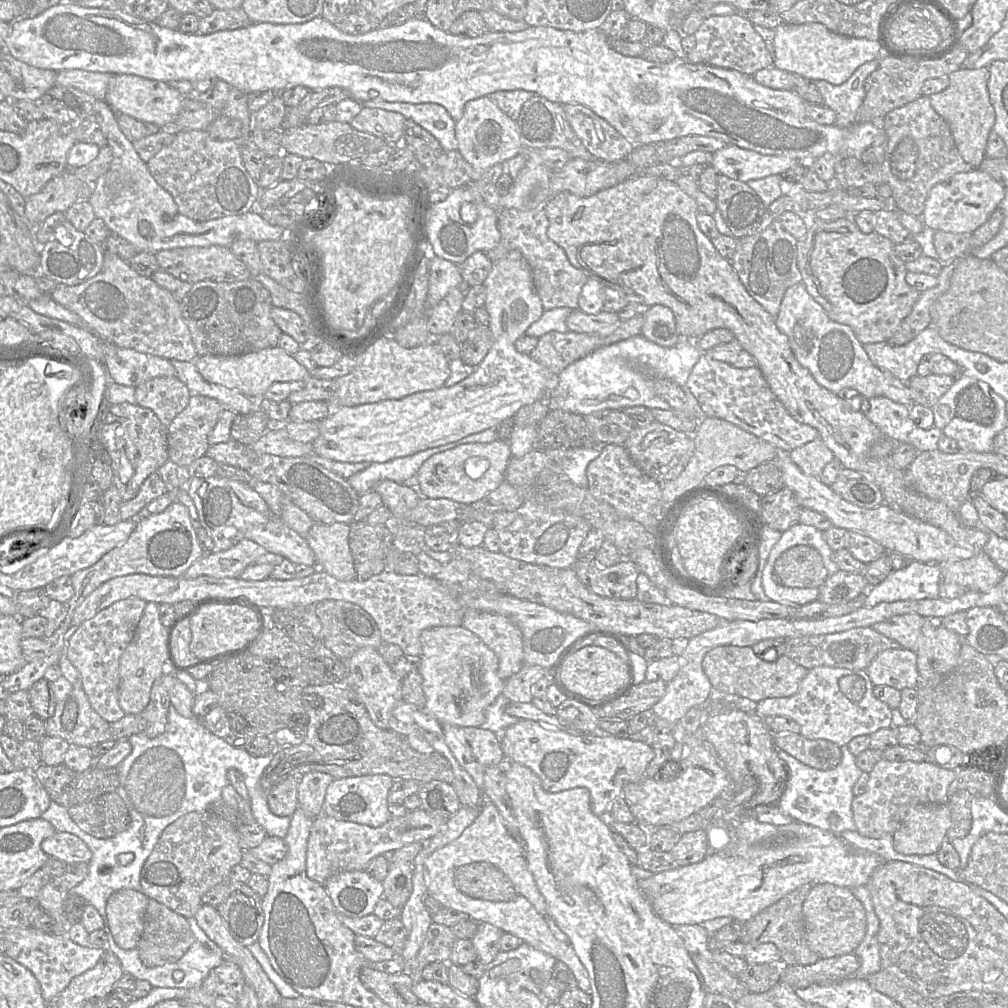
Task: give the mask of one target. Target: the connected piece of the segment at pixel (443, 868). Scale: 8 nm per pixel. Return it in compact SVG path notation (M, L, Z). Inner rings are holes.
M484 799L480 814L462 834L451 843L434 851L425 861L426 885L430 893L443 907L463 912L478 923L489 923L504 933L511 933L536 950L564 962L573 972L578 988L591 993L589 974L571 944L557 940L546 923L547 904L539 891L524 856L524 846L505 827L497 807ZM489 862L500 869L512 882L517 896L513 900L493 902L471 898L460 892L454 884L457 868L473 863Z

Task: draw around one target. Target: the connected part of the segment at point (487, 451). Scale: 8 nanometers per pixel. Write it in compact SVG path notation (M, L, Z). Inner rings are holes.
M496 439L490 443L467 443L437 453L420 467L412 484L421 496L471 504L495 490L505 480L505 471L511 458L508 440Z

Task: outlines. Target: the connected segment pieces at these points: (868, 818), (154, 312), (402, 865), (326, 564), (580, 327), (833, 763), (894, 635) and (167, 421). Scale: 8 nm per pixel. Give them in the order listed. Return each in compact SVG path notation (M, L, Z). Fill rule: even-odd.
M881 759L869 772L867 790L852 801L856 831L864 837L878 839L885 834L893 834L913 806L948 803L949 785L955 779L956 771L926 761Z
M115 254L104 255L102 269L94 277L75 286L57 283L50 296L55 302L78 315L84 327L105 342L168 360L194 362L198 357L189 328L182 317L180 302L151 277L139 275L131 268L129 262L123 261Z
M414 842L395 851L383 880L383 898L393 906L403 908L412 892L414 860L425 843Z
M315 522L305 536L314 552L317 567L340 581L352 581L357 577L349 546L350 527L348 523L327 525Z
M573 309L566 323L572 332L610 334L620 321L618 312L602 310L596 314L588 314L580 309Z
M800 733L774 734L774 744L805 765L819 770L830 770L839 765L841 748L825 739L807 739Z
M917 614L898 615L876 623L872 628L897 642L900 647L916 653L919 648L919 637L925 619L928 618Z
M155 377L135 387L135 398L141 407L149 408L167 428L189 403L187 386L174 377Z

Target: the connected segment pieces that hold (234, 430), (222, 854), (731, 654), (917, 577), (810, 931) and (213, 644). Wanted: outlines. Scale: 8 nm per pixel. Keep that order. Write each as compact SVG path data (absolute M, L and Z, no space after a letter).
M261 408L247 414L235 414L231 426L231 438L251 446L267 431L268 420L269 417Z
M211 811L191 812L168 825L152 853L145 861L141 874L141 891L185 918L194 917L203 904L203 896L214 886L227 882L230 870L241 864L243 851L239 846L238 830L230 822Z
M733 645L718 646L708 651L703 658L702 667L713 689L755 702L794 695L809 671L786 655L774 662L767 662L759 658L752 647Z
M912 561L907 567L892 571L880 584L869 587L866 591L864 606L872 608L882 602L901 600L934 599L939 597L941 570L937 564L925 564Z
M817 884L811 887L803 903L803 917L807 943L820 958L852 953L862 942L867 928L866 912L862 903L851 889L834 884Z
M209 604L190 619L192 639L190 651L200 658L211 659L227 652L242 650L258 628L256 613L239 605Z

